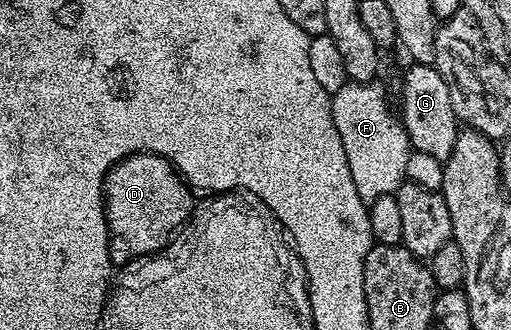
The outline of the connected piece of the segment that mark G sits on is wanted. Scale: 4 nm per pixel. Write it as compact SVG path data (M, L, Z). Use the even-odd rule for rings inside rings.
M410 63L408 67L401 80L400 121L405 125L412 151L431 154L431 158L445 161L451 150L455 150L455 138L459 131L459 121L451 106L447 82L443 82L439 70L432 64Z

